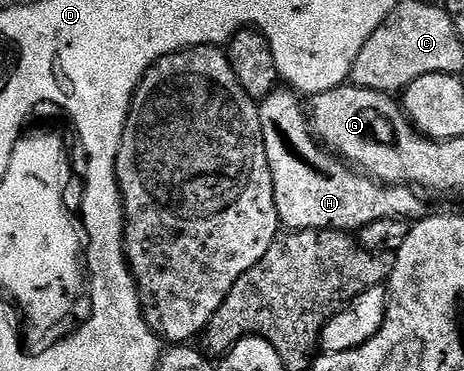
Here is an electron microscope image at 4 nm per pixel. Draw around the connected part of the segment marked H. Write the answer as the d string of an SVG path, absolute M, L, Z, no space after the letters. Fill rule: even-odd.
M276 88L262 99L259 102L259 120L267 164L273 177L277 220L286 231L359 232L367 224L375 224L375 220L420 220L426 217L427 209L421 199L424 197L416 189L386 186L366 178L320 145L309 129L306 107L292 89Z

